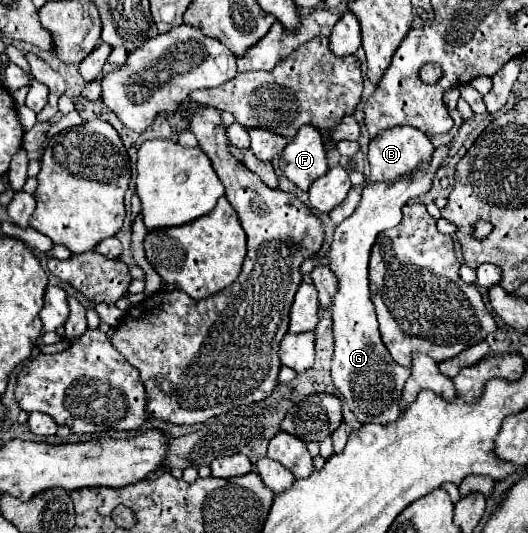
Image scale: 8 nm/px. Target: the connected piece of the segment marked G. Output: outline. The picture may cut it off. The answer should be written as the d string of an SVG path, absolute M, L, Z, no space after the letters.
M449 145L437 147L433 151L431 161L421 163L417 171L399 177L391 185L367 183L359 207L349 219L345 219L335 229L335 235L333 235L333 243L329 251L329 261L331 261L329 267L339 279L339 291L335 295L335 303L331 305L333 335L335 335L335 355L333 355L331 377L359 423L395 421L399 417L399 391L403 389L403 383L407 381L407 375L409 375L409 369L399 367L391 359L391 355L387 355L387 349L383 347L383 341L377 329L375 309L369 299L369 279L367 279L369 253L381 231L387 231L401 223L401 207L409 199L421 197L431 189L433 177L441 167L441 163L445 161L447 153L449 153Z

